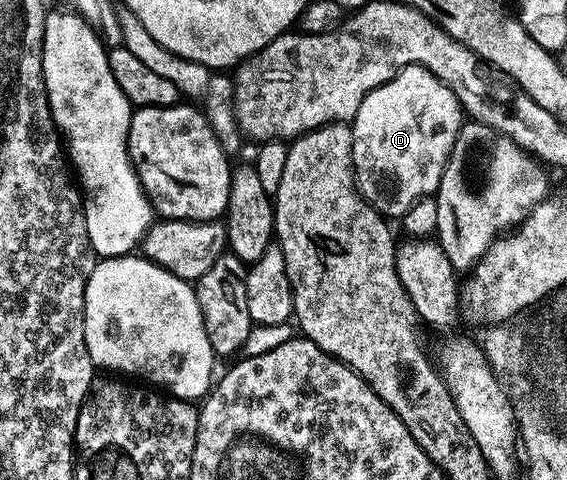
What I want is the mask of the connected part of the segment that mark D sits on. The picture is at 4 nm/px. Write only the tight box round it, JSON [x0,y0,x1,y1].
[349,64,464,219]

